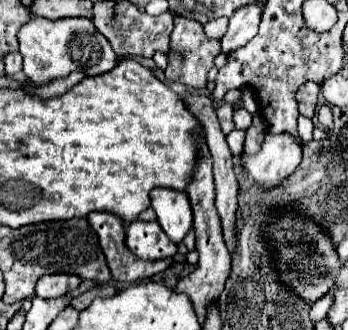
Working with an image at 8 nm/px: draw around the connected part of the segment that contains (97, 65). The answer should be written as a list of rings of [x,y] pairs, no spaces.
[[[34,16],[18,32],[20,54],[24,58],[22,72],[26,80],[34,86],[46,86],[58,78],[66,78],[72,72],[82,72],[86,76],[100,76],[110,72],[118,64],[118,56],[112,52],[110,42],[102,36],[90,18],[38,18]]]

